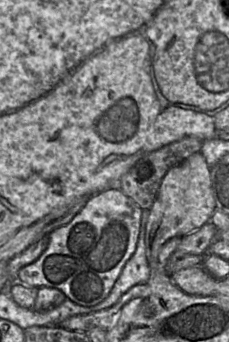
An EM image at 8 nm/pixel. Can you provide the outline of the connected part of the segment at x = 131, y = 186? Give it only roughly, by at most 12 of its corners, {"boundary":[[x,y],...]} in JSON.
{"boundary":[[186,137],[149,152],[116,186],[150,210],[167,171],[200,152]]}

